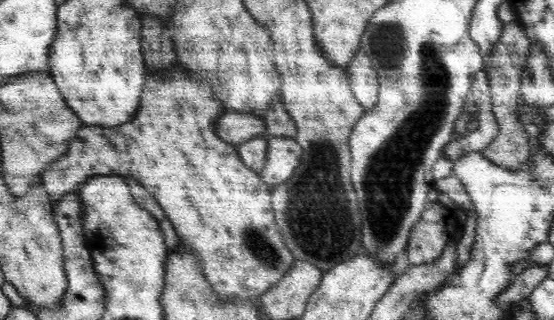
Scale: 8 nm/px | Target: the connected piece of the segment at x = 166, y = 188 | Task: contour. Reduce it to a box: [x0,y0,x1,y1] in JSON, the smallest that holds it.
[43,63,295,303]

